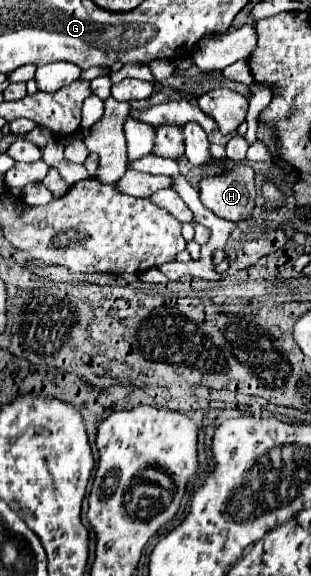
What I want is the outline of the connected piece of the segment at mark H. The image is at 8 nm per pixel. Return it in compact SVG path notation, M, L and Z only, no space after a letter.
M240 165L226 175L214 175L200 181L200 201L214 215L228 221L250 219L254 209L254 171Z

